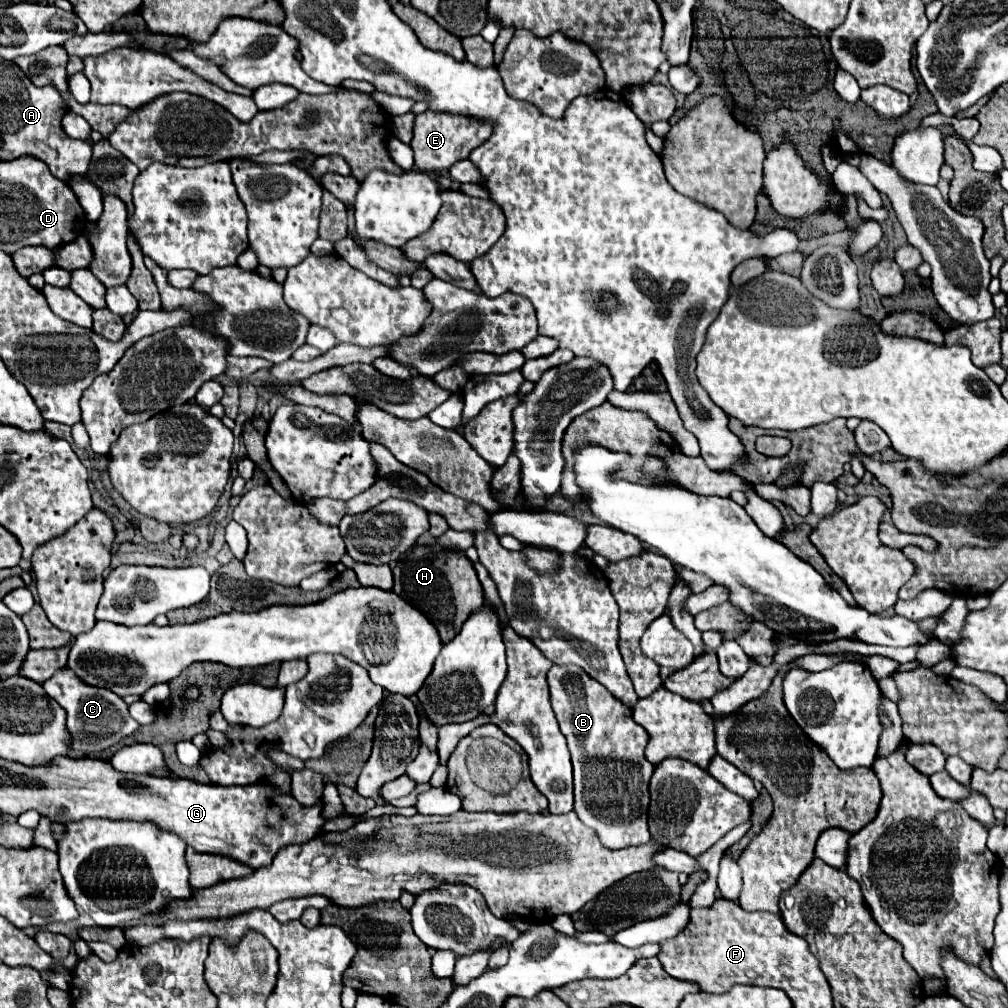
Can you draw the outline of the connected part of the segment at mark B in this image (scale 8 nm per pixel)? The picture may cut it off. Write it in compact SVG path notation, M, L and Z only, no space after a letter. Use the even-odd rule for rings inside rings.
M553 666L547 674L551 706L571 752L575 774L575 812L611 848L627 848L651 840L647 830L649 778L653 764L645 758L649 734L633 722L631 708L621 704L603 684L577 666ZM595 792L601 796L601 816L595 816Z

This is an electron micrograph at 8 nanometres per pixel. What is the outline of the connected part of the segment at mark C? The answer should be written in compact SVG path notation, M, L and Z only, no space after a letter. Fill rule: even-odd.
M69 668L57 670L57 674L53 678L43 682L43 688L45 688L47 696L57 700L57 704L67 712L65 726L67 726L71 740L73 740L71 750L77 754L89 756L89 754L97 754L101 750L107 750L109 746L121 742L123 738L135 734L141 728L141 724L129 716L127 704L123 702L121 696L113 694L111 690L95 688L95 686L85 684L83 680L77 680L75 672Z

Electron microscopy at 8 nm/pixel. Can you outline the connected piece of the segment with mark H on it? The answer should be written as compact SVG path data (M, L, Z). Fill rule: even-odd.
M415 544L393 566L393 578L393 592L417 606L437 626L443 642L453 640L453 636L461 630L461 624L467 620L469 612L483 604L483 588L477 580L477 572L471 560L459 550L445 548L433 554L433 548Z

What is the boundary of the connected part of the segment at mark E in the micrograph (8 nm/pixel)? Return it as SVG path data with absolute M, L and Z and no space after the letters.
M435 110L417 114L413 140L411 140L411 148L415 152L415 168L425 172L451 168L451 164L455 164L457 160L465 160L471 154L471 150L481 146L491 134L493 134L491 120L479 120L473 116L435 112Z

